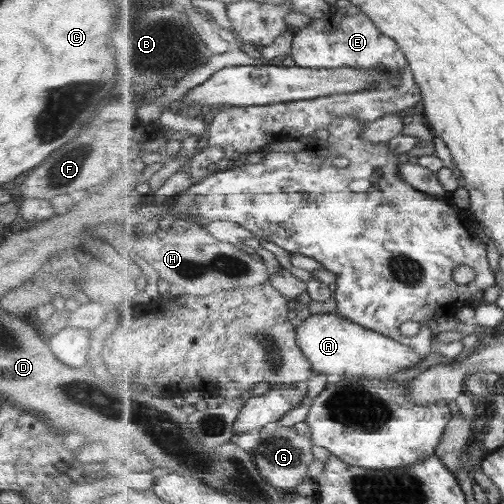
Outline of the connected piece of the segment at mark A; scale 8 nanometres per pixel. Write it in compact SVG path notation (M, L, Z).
M337 311L309 315L297 323L297 338L303 354L311 360L314 374L332 375L350 378L387 378L400 370L419 364L423 358L415 348L397 342L394 338L369 330L359 323L353 322Z

